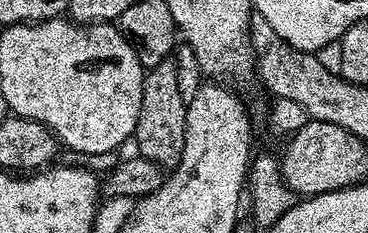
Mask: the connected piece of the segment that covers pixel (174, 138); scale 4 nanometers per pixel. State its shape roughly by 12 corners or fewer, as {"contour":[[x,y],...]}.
{"contour":[[174,59],[146,69],[138,155],[174,169],[187,102]]}

